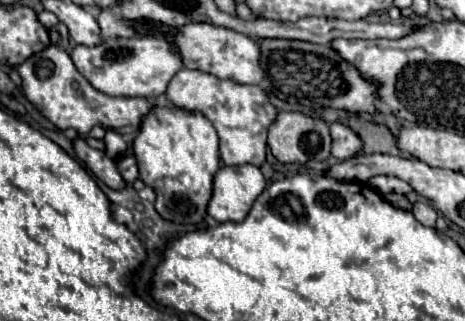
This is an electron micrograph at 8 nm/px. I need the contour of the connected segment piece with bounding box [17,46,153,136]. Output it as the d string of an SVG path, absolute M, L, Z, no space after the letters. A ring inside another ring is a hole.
M49 46L43 52L27 58L17 72L23 80L21 88L25 98L59 130L73 128L79 136L87 136L93 126L103 126L119 134L137 134L141 120L153 108L147 98L113 98L95 90L85 78L81 84L81 74L77 72L73 60L59 46Z

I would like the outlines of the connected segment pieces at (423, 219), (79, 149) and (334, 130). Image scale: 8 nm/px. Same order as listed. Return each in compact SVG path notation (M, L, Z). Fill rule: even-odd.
M415 202L413 204L413 216L423 224L423 226L435 226L435 220L437 220L437 212L433 210L431 204L425 204L425 202Z
M77 138L77 140L73 142L73 146L75 146L77 158L79 158L81 162L85 162L85 166L87 166L99 180L103 180L103 182L105 182L109 188L113 188L113 190L125 188L125 182L123 182L123 178L121 178L121 174L119 174L119 170L117 170L117 164L115 164L111 158L107 158L105 152L93 150L83 138Z
M339 122L331 124L331 138L333 138L331 154L333 154L337 160L353 158L353 156L359 154L359 150L361 150L361 140L359 140L359 136L357 136L349 126L343 126L343 124L339 124Z

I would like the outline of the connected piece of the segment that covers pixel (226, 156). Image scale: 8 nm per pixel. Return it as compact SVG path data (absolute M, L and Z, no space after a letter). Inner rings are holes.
M181 68L169 82L167 100L181 110L201 112L217 130L221 160L225 166L253 164L261 166L267 156L267 128L275 120L277 110L269 102L267 94L253 84L235 84L233 80L221 80L201 70Z

